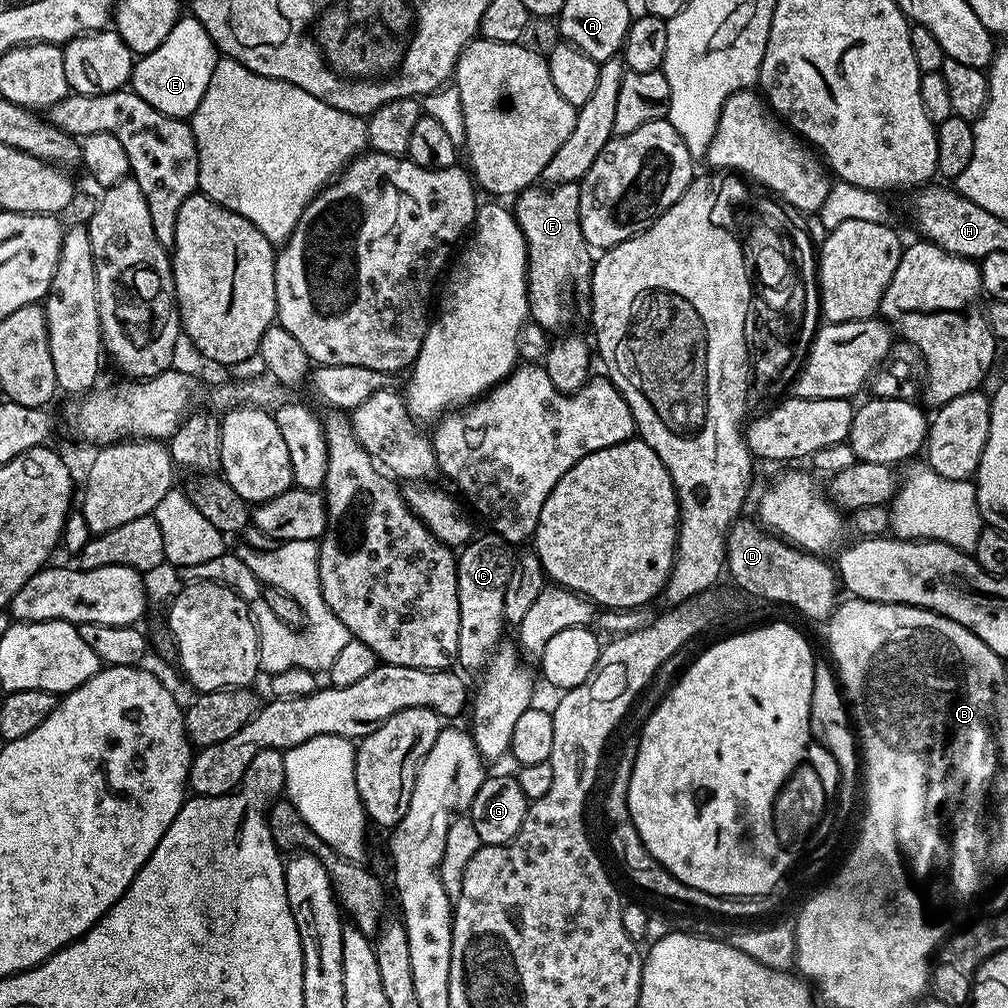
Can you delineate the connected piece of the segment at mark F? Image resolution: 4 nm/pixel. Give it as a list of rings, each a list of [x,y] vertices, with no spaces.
[[[580,185],[525,188],[515,197],[514,215],[528,251],[528,314],[531,323],[542,326],[549,334],[559,333],[567,329],[564,327],[572,320],[572,308],[564,304],[568,284],[576,296],[587,297],[592,290],[594,252],[588,247],[580,225]]]

